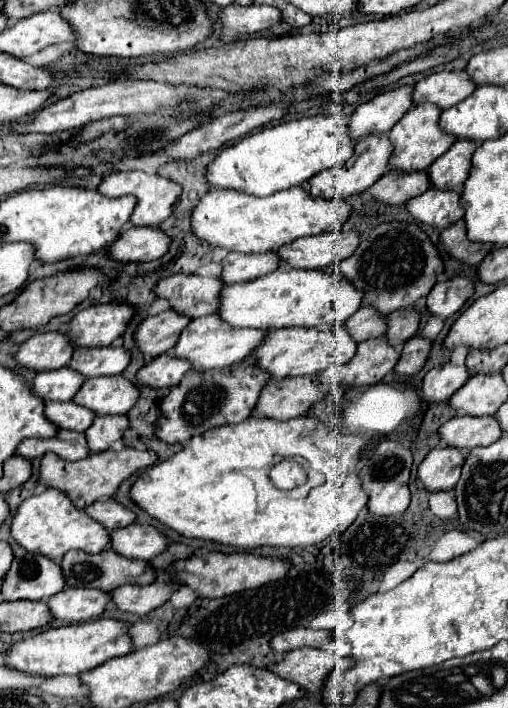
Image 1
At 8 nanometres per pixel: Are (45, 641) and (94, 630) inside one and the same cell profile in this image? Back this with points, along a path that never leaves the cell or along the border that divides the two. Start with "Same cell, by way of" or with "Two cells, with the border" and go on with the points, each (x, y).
Same cell, by way of (44, 638), (72, 636)

